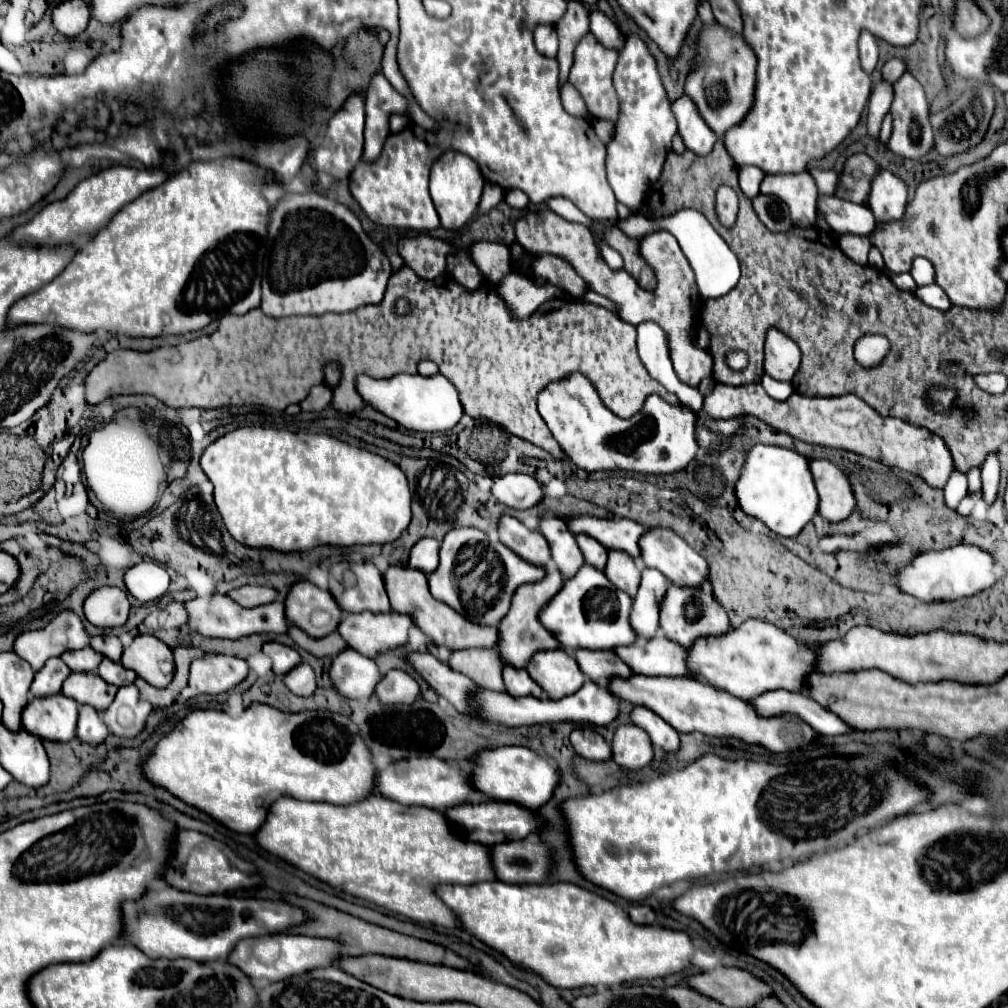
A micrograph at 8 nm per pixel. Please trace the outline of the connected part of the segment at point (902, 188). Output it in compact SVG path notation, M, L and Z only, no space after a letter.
M879 169L869 191L869 205L877 221L901 219L907 209L907 183L887 169Z

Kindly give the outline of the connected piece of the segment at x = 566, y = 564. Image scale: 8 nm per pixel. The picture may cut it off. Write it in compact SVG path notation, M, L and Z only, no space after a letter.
M545 517L539 521L539 531L551 547L551 557L563 579L571 579L585 563L583 553L575 541L575 535L567 529L565 521L559 517Z

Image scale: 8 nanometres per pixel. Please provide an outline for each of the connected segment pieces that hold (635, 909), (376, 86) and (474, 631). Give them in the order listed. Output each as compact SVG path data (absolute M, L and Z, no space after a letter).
M633 905L629 909L629 917L635 923L655 923L655 919L657 919L655 911L651 907L647 907L647 905Z
M379 71L371 77L367 99L365 99L365 149L363 163L375 161L381 155L385 137L389 135L389 115L391 113L407 113L407 101L401 93L393 89L393 85Z
M389 565L387 571L383 571L383 585L389 595L393 611L409 615L415 621L415 625L427 637L431 637L433 643L445 645L451 651L469 649L469 647L495 647L497 629L483 629L479 625L471 625L471 621L467 621L465 617L455 613L451 607L433 599L427 589L427 575L423 571L411 569L411 567L401 567L401 565Z

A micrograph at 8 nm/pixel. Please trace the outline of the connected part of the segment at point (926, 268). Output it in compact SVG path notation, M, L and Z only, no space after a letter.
M917 257L917 259L915 259L915 261L912 263L911 277L915 279L917 287L923 287L923 285L929 285L929 283L933 283L933 279L935 279L933 265L931 265L927 259L923 259L923 257Z

